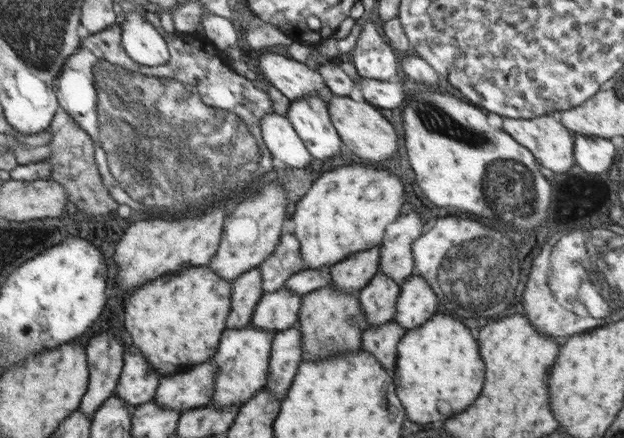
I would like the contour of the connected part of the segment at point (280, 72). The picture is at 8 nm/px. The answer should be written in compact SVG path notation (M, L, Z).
M266 50L255 54L254 60L257 60L265 80L290 101L317 93L327 104L333 96L320 72L311 70L305 63Z

